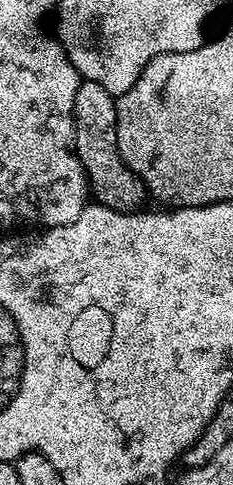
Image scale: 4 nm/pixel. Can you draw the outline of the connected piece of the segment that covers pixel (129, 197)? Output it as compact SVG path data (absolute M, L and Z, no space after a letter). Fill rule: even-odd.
M80 79L77 98L73 102L75 119L75 153L87 175L90 195L94 203L104 204L118 212L138 209L145 197L143 183L131 173L117 146L116 97L105 86L92 80Z

